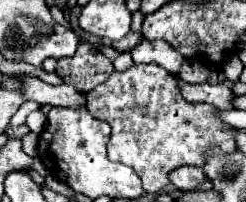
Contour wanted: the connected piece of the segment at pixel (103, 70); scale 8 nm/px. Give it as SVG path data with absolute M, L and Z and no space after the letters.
M81 43L71 59L57 61L55 71L65 83L73 85L77 91L89 93L93 87L109 79L113 63L89 43Z

